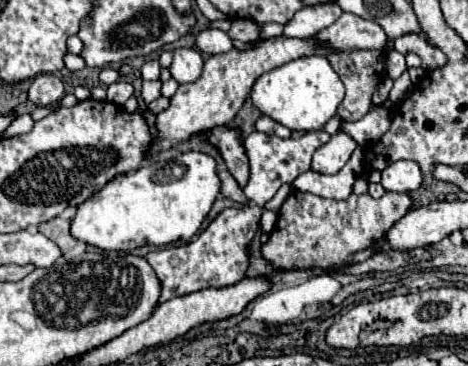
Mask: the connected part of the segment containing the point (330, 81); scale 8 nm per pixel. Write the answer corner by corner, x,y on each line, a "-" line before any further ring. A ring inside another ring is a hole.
312,55
294,59
282,67
276,67
262,77
252,87
252,103
262,111
262,115
286,125
292,131
318,131
334,115
344,99
344,83
332,69
326,57

